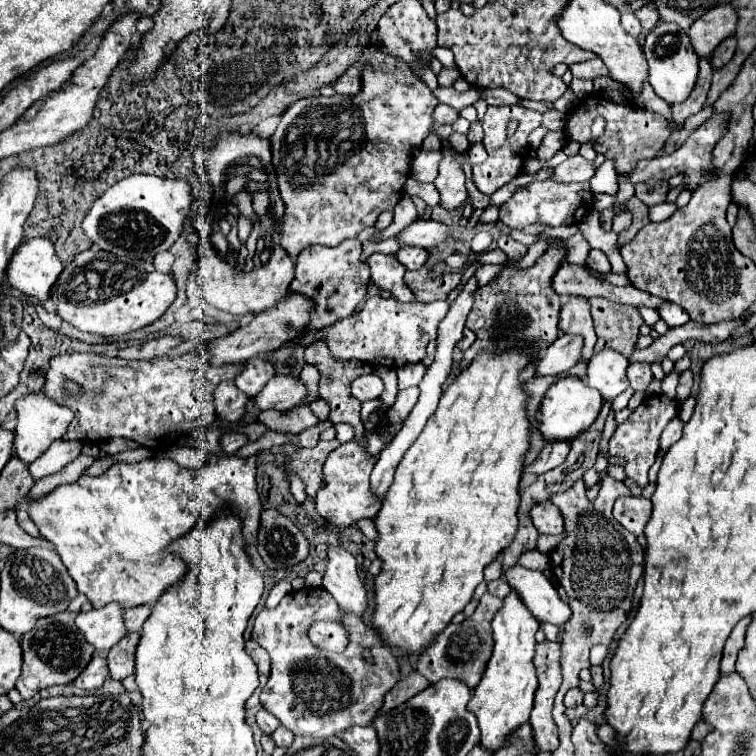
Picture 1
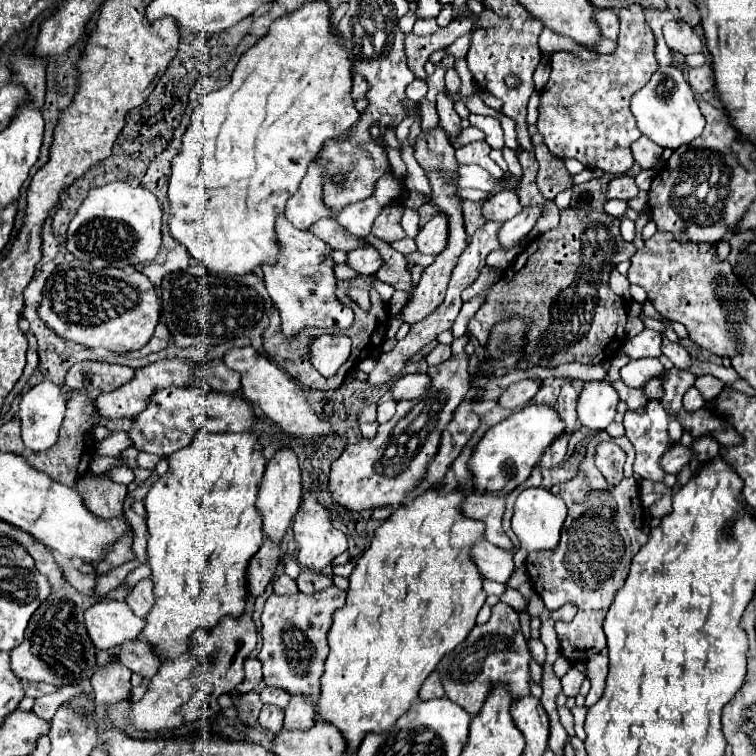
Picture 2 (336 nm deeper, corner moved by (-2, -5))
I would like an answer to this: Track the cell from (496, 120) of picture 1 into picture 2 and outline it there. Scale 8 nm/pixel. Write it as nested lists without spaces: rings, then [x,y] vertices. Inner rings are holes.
[[[473,141],[473,143],[457,149],[457,159],[459,159],[459,163],[475,163],[499,179],[499,177],[503,177],[503,171],[489,157],[489,151],[491,151],[491,147],[485,141]]]

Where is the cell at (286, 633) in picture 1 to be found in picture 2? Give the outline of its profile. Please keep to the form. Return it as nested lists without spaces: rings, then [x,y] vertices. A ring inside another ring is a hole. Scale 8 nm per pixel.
[[[331,585],[327,591],[317,591],[313,595],[305,593],[293,593],[293,595],[271,595],[265,603],[265,609],[261,613],[261,637],[263,647],[259,651],[259,661],[263,663],[263,681],[271,687],[283,687],[293,695],[311,695],[311,701],[315,703],[315,697],[319,697],[319,679],[323,675],[323,663],[329,651],[327,645],[327,633],[331,627],[333,613],[345,605],[347,593],[335,585]]]

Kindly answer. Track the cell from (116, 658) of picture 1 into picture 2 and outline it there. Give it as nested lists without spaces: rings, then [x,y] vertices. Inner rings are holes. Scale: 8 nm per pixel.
[[[143,639],[123,643],[119,647],[113,647],[111,651],[99,651],[97,653],[97,665],[101,667],[101,663],[109,663],[111,657],[117,657],[133,673],[139,673],[141,677],[147,677],[147,679],[151,679],[161,665],[159,655]]]

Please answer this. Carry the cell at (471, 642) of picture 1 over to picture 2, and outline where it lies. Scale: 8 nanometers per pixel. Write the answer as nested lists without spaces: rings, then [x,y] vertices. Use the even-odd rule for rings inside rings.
[[[497,603],[493,607],[491,619],[483,625],[475,625],[469,637],[459,647],[455,647],[455,651],[445,655],[445,659],[437,665],[437,671],[447,697],[461,705],[469,715],[477,715],[495,685],[505,685],[513,697],[513,703],[531,693],[531,659],[533,655],[519,627],[519,615],[509,605]]]

